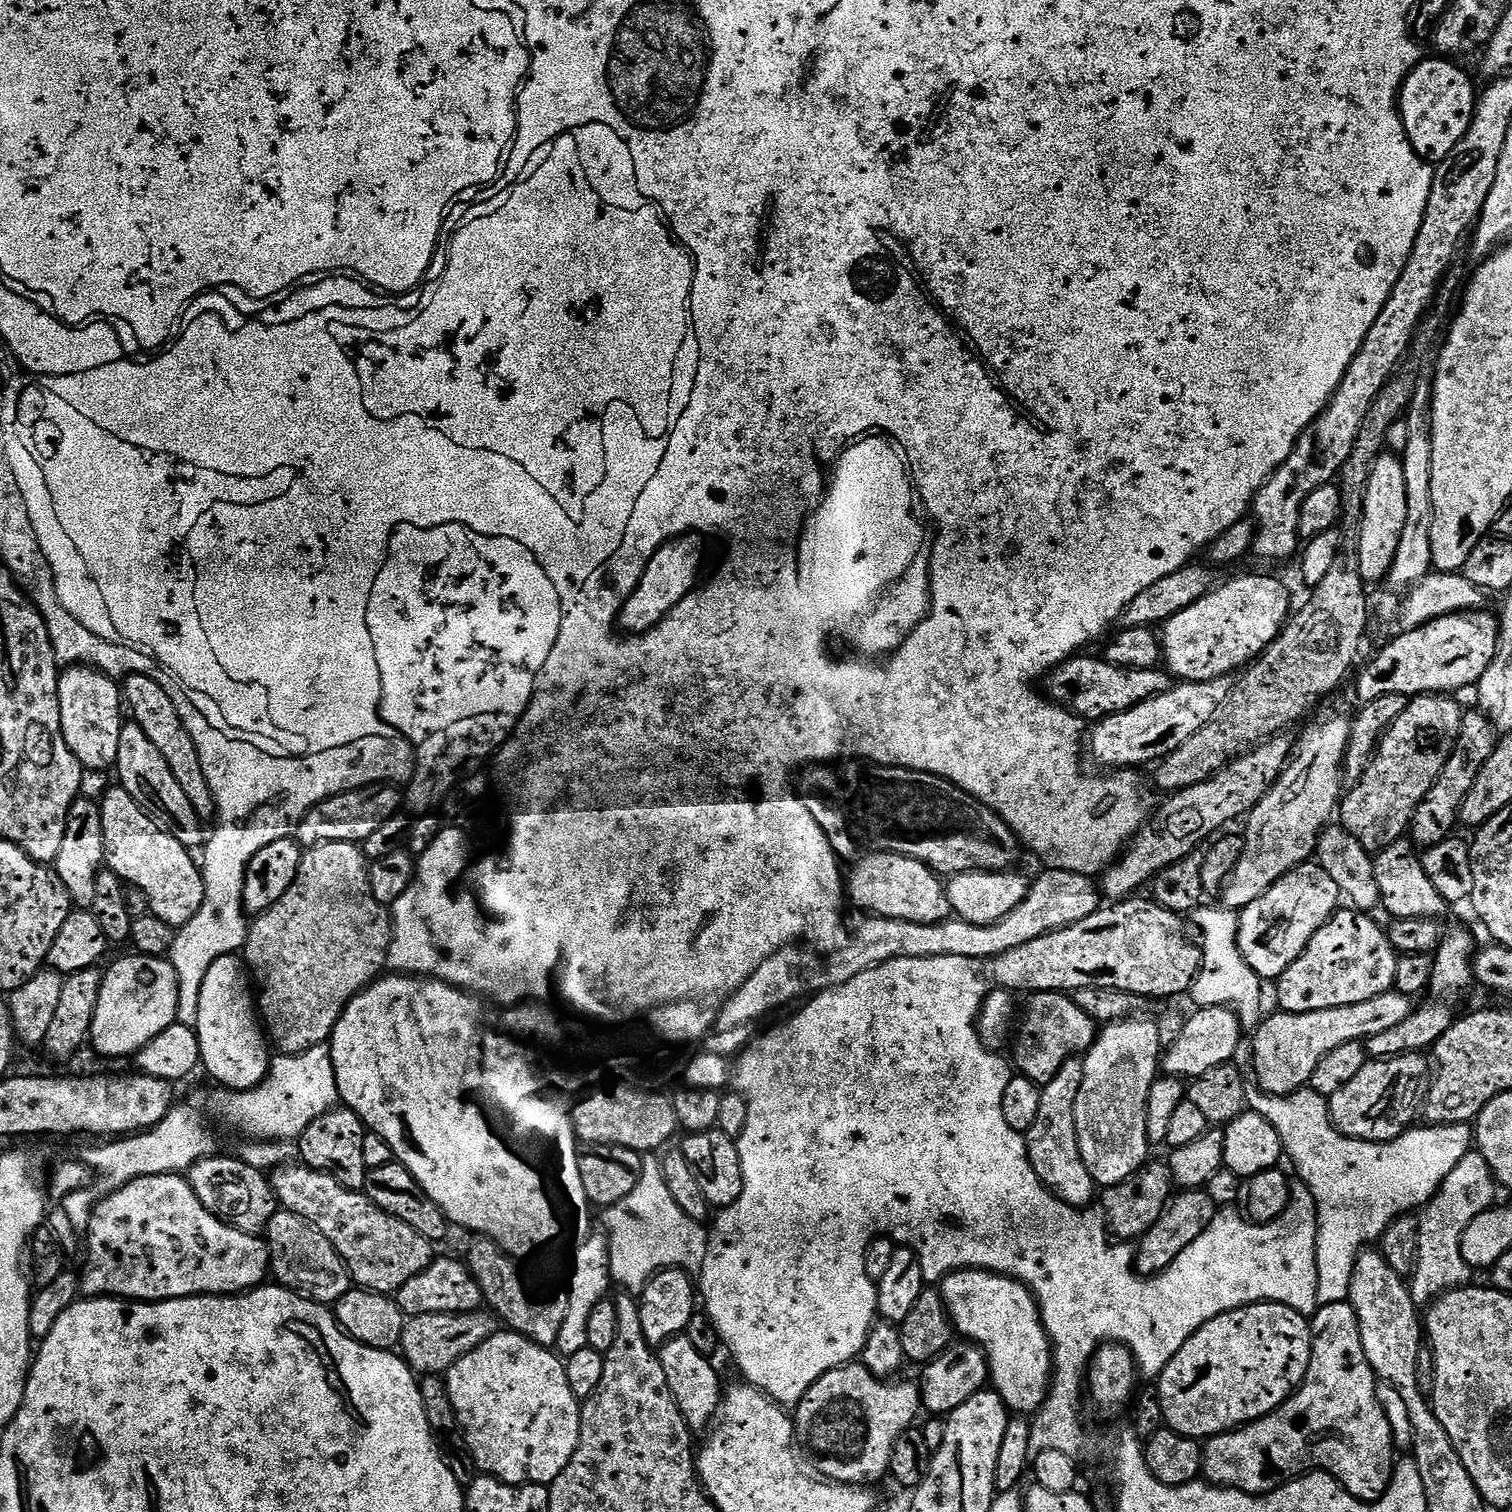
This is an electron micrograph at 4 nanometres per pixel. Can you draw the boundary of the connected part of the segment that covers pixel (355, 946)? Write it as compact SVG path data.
M330 842L329 844L320 843L317 848L309 848L300 857L298 874L294 878L290 890L286 890L286 894L282 894L282 898L278 898L278 902L274 902L274 906L270 906L270 910L266 910L261 916L255 917L251 921L248 940L242 949L242 959L247 967L251 983L254 985L254 1003L258 1009L262 1027L271 1047L281 1056L297 1056L300 1052L325 1043L331 1037L338 1018L344 1013L349 1002L385 971L388 942L392 939L392 917L389 909L372 897L368 881L369 867L370 861L360 844Z

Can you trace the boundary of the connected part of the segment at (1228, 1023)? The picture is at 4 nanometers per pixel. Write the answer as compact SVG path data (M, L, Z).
M1197 1007L1194 1012L1187 1017L1178 1040L1163 1053L1162 1068L1167 1075L1195 1078L1206 1074L1208 1070L1227 1065L1242 1043L1240 1020L1231 1007Z

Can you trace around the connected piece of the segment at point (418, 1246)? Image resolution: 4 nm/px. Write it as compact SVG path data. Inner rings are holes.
M307 1166L278 1167L271 1173L270 1185L276 1203L283 1211L293 1217L301 1216L320 1231L317 1233L323 1239L330 1241L332 1252L344 1263L353 1285L363 1288L372 1284L369 1292L397 1293L404 1283L432 1263L433 1241L381 1210L363 1191L351 1192L332 1176L335 1175Z

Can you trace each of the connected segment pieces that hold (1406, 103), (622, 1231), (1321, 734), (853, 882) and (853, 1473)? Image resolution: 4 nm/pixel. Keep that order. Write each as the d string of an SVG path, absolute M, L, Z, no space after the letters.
M1448 58L1437 59L1421 59L1400 85L1398 97L1400 117L1410 138L1410 146L1414 146L1418 158L1433 166L1443 164L1454 146L1462 142L1472 116L1476 113L1478 99L1478 88L1472 85L1471 78L1456 65L1459 63Z
M648 1158L639 1165L634 1190L622 1202L603 1213L603 1227L608 1233L608 1270L611 1279L624 1290L643 1289L656 1275L665 1271L664 1256L676 1266L683 1256L700 1256L704 1252L704 1232L676 1205L677 1193L670 1190L659 1159Z
M1332 716L1321 724L1312 724L1300 736L1300 744L1295 745L1294 755L1289 759L1288 767L1284 773L1276 779L1276 785L1271 788L1246 817L1248 832L1243 833L1244 849L1242 858L1234 870L1231 880L1224 885L1222 893L1223 907L1235 910L1243 910L1250 906L1270 886L1277 884L1291 868L1297 868L1299 864L1311 861L1316 851L1321 832L1330 824L1331 816L1335 817L1338 805L1342 800L1342 769L1345 765L1345 756L1349 748L1352 725L1349 717Z
M869 851L852 868L852 873L847 873L846 888L850 893L850 900L860 908L869 908L869 913L885 920L905 920L915 924L941 924L953 915L950 898L945 881L933 872L927 864L899 856L897 852Z
M853 1362L846 1364L842 1368L835 1368L830 1370L822 1378L818 1378L818 1382L814 1382L814 1386L810 1386L810 1390L802 1397L800 1403L794 1408L794 1436L806 1451L812 1452L812 1460L816 1463L816 1468L821 1472L823 1479L828 1482L835 1482L837 1484L851 1484L853 1486L864 1486L869 1482L867 1480L880 1480L883 1476L887 1477L890 1472L890 1465L892 1462L892 1448L896 1445L896 1439L900 1437L903 1432L909 1431L913 1426L912 1423L916 1420L916 1415L922 1412L922 1401L920 1398L919 1387L915 1383L912 1384L892 1384L894 1382L881 1383L876 1379L870 1370L864 1368L860 1362Z

